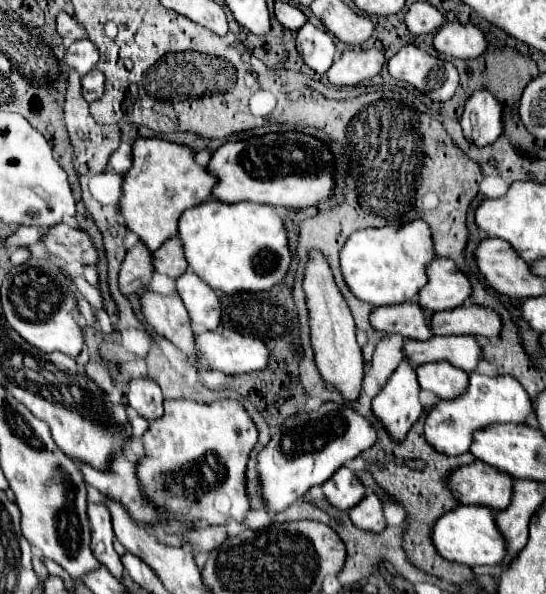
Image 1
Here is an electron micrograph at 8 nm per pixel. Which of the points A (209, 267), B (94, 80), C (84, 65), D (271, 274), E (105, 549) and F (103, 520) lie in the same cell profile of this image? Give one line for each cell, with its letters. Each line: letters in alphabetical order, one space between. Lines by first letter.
A D
B
C
E F

